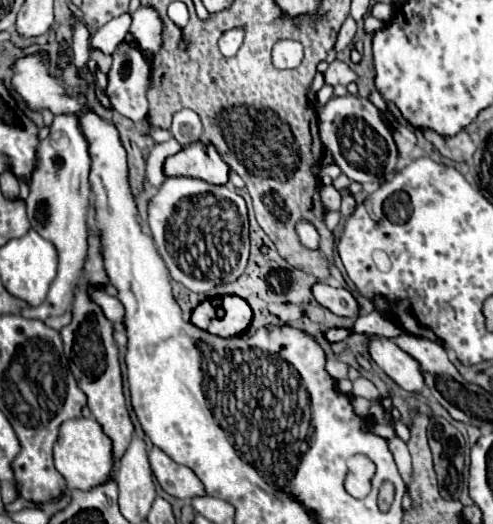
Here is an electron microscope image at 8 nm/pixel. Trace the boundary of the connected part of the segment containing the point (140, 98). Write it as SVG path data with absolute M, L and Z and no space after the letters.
M121 43L113 53L113 67L109 71L107 97L113 107L135 123L147 117L147 97L145 91L151 81L151 67L129 43Z

